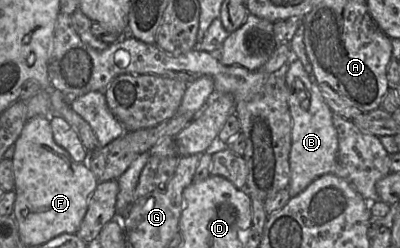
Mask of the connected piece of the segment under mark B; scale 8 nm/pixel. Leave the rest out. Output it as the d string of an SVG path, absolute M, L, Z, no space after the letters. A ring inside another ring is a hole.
M293 57L287 64L285 80L288 89L288 106L292 118L290 151L291 175L288 185L288 191L292 198L304 191L318 177L329 173L333 174L338 152L338 134L333 124L333 111L322 97L317 83L306 72L298 58Z

